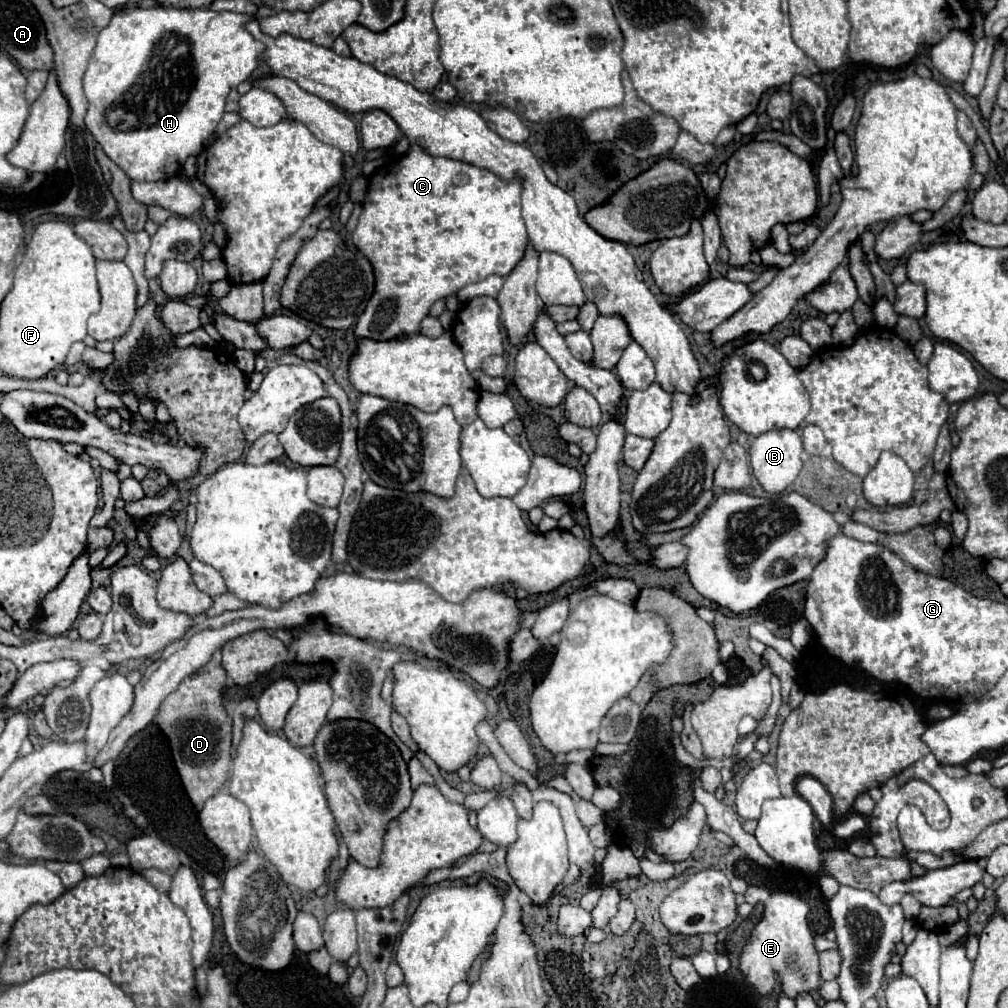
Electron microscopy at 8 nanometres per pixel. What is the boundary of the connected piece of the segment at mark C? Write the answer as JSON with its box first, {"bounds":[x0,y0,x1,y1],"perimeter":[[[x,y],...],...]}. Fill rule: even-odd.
{"bounds":[352,144,528,340],"perimeter":[[[412,144],[404,156],[386,162],[382,168],[384,170],[376,170],[370,176],[368,202],[364,202],[358,226],[352,234],[354,246],[370,260],[376,276],[374,294],[358,318],[354,332],[356,336],[374,340],[420,332],[420,322],[428,316],[436,300],[456,294],[462,286],[480,282],[490,274],[506,278],[524,256],[524,246],[528,244],[520,214],[522,184],[518,180],[504,182],[490,170],[452,158],[430,156],[418,144]]]}

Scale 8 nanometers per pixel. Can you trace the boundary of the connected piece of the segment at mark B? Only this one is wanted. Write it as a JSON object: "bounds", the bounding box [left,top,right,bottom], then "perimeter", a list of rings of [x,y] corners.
{"bounds":[750,430,802,494],"perimeter":[[[768,430],[760,434],[750,446],[750,464],[754,476],[762,484],[762,488],[770,494],[784,492],[800,474],[802,460],[800,460],[800,434],[796,430]]]}

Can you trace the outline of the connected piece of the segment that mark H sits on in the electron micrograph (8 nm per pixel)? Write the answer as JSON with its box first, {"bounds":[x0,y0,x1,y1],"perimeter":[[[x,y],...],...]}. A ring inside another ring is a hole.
{"bounds":[84,6,264,182],"perimeter":[[[156,6],[156,8],[134,8],[130,12],[124,14],[114,14],[110,24],[98,34],[98,44],[96,50],[90,58],[88,70],[84,74],[84,92],[90,100],[90,108],[86,114],[86,126],[92,132],[92,136],[96,138],[96,142],[104,148],[104,152],[108,154],[108,158],[112,162],[116,162],[132,180],[140,180],[140,182],[152,182],[152,180],[162,180],[162,178],[174,178],[188,156],[196,156],[206,138],[216,130],[222,114],[224,114],[224,102],[230,90],[238,88],[238,84],[242,84],[244,80],[250,78],[250,74],[256,68],[258,56],[264,50],[264,44],[254,40],[250,36],[250,32],[244,28],[252,18],[244,16],[244,14],[236,14],[236,12],[214,12],[210,8],[170,8],[170,6]]]}

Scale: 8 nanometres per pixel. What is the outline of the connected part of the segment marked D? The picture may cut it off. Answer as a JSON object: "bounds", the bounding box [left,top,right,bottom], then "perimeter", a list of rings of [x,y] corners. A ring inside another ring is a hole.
{"bounds":[156,652,232,810],"perimeter":[[[214,652],[212,660],[196,674],[186,678],[174,694],[170,694],[156,716],[156,724],[168,736],[176,770],[184,790],[196,810],[202,808],[206,798],[214,796],[226,782],[230,770],[232,746],[232,718],[222,706],[222,688],[226,686],[226,672],[222,670],[222,654]]]}

